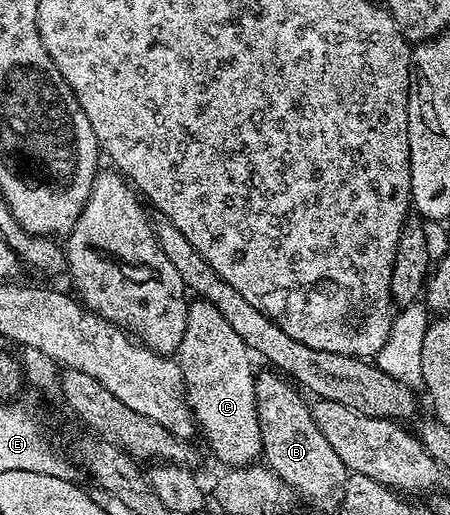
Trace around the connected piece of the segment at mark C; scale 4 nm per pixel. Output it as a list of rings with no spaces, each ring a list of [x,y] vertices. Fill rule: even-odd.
[[[205,301],[205,368],[187,368],[195,366],[193,362],[181,364],[181,371],[185,377],[185,397],[189,400],[189,407],[193,410],[196,425],[205,433],[213,454],[226,467],[247,466],[256,463],[262,457],[261,433],[257,419],[257,405],[255,404],[255,369],[251,359],[251,351],[231,324],[217,311],[210,302]]]

